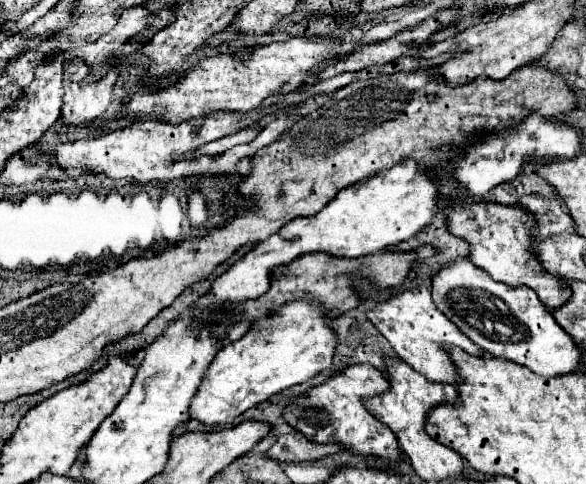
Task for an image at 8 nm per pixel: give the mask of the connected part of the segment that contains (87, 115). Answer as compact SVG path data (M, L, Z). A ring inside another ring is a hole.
M76 58L76 60L68 62L68 66L64 70L64 106L62 106L60 118L66 126L90 124L98 116L102 116L104 110L112 102L112 86L116 84L118 74L114 70L110 70L98 82L81 88L79 82L88 74L85 67L85 63L80 62L80 58Z

